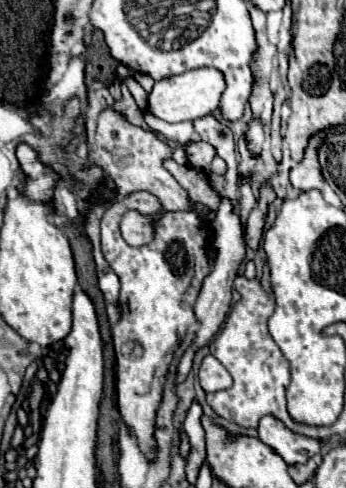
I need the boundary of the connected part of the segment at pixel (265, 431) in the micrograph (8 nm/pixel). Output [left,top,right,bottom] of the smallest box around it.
[257,415,323,465]

